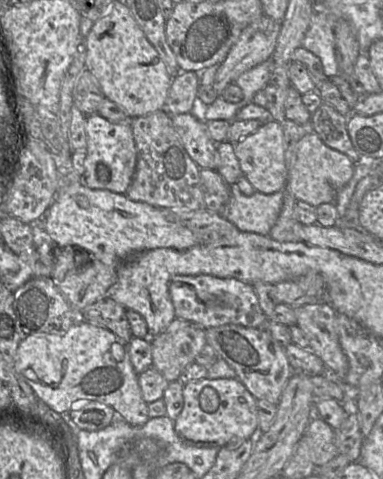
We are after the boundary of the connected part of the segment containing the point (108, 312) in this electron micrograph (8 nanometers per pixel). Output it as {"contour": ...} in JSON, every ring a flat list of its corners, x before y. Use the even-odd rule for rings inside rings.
{"contour":[[108,296,82,310,84,321,106,328,128,343,133,335,126,312,127,310,122,305]]}

